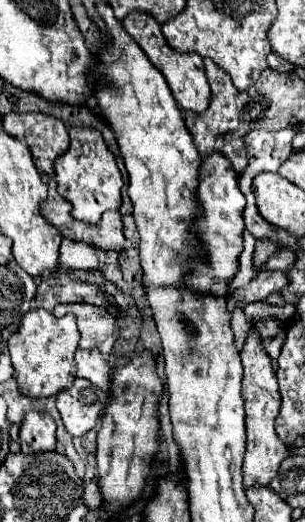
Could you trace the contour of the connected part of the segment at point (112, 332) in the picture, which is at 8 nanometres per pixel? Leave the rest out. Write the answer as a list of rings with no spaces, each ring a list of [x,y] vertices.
[[[85,302],[59,304],[53,310],[55,316],[65,316],[69,312],[77,316],[77,326],[81,332],[79,348],[83,348],[83,350],[97,348],[101,354],[109,356],[115,340],[119,338],[119,326],[117,326],[115,316],[111,316],[107,312],[107,308],[103,308],[103,306],[85,304]]]

